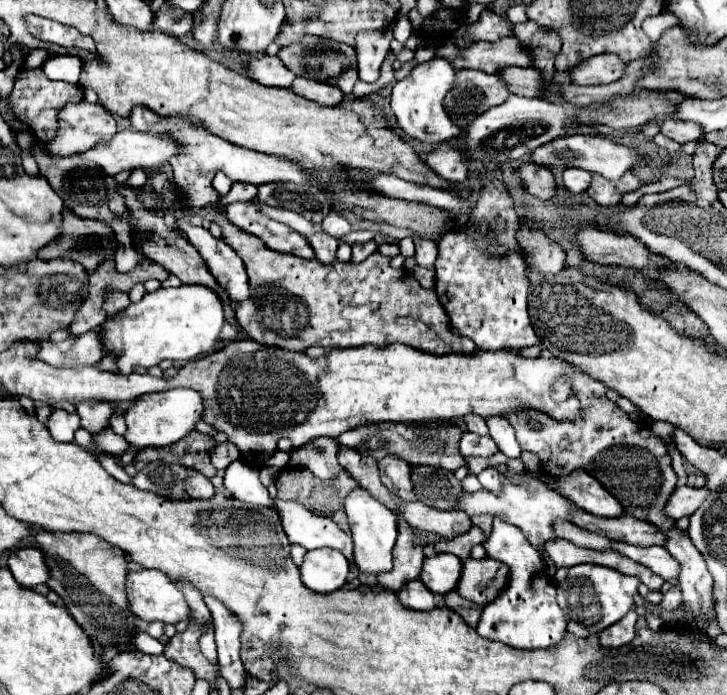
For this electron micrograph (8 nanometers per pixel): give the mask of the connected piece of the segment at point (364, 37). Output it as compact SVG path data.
M361 30L355 36L355 50L359 62L359 78L365 82L375 82L379 78L381 64L389 52L389 42L393 40L393 30Z

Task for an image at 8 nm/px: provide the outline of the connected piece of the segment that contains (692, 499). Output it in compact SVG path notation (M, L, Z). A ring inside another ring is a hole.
M677 486L671 494L671 498L667 500L667 506L663 510L663 514L669 520L679 520L681 516L691 516L701 502L707 498L707 490L705 488L691 488L691 486Z

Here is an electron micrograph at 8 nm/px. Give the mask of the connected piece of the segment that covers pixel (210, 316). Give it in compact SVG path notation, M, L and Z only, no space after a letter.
M205 286L159 288L147 292L139 304L129 304L127 310L99 324L103 350L117 360L119 374L131 374L137 366L151 368L163 360L189 362L201 354L215 350L219 332L225 322L219 296Z

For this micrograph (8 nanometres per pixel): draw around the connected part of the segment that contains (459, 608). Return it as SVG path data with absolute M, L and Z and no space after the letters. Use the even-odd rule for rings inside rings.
M451 592L445 596L445 606L455 610L469 626L477 626L479 618L481 618L481 612L483 612L483 606L471 602L471 600L465 600L463 596L459 596L457 592Z

